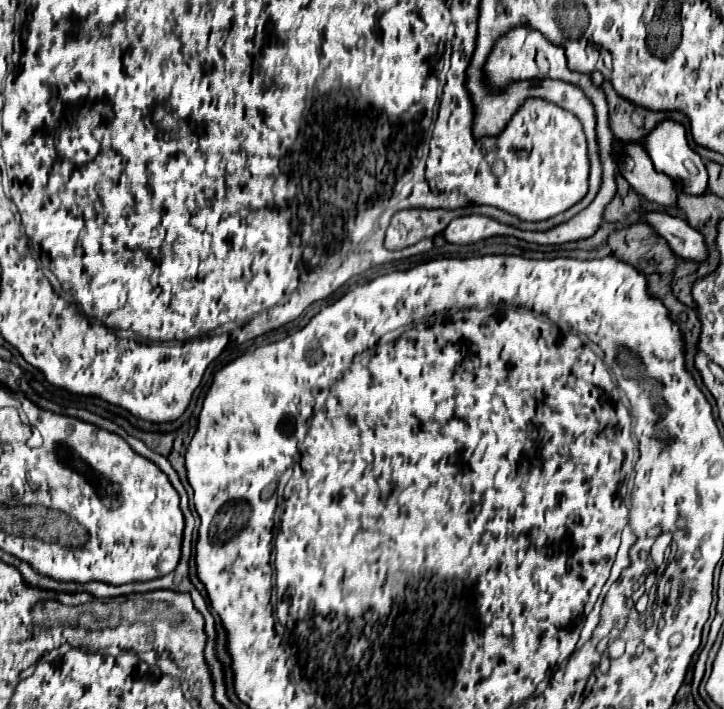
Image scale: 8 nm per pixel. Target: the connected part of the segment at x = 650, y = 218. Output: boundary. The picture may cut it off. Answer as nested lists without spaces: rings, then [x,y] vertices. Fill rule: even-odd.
[[[652,210],[652,212],[644,212],[644,222],[652,226],[662,238],[666,238],[668,246],[676,256],[690,258],[690,260],[706,258],[706,244],[702,234],[690,228],[686,220]]]

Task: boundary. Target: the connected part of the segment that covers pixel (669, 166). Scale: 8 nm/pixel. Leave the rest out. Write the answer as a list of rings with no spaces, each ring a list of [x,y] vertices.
[[[662,120],[656,124],[654,130],[650,130],[644,136],[644,150],[648,152],[648,156],[652,158],[654,166],[658,172],[670,176],[674,182],[678,182],[678,186],[688,192],[688,194],[704,194],[708,188],[708,176],[706,176],[706,166],[700,158],[698,152],[694,152],[688,144],[688,136],[686,136],[686,128],[680,122],[674,120]]]

